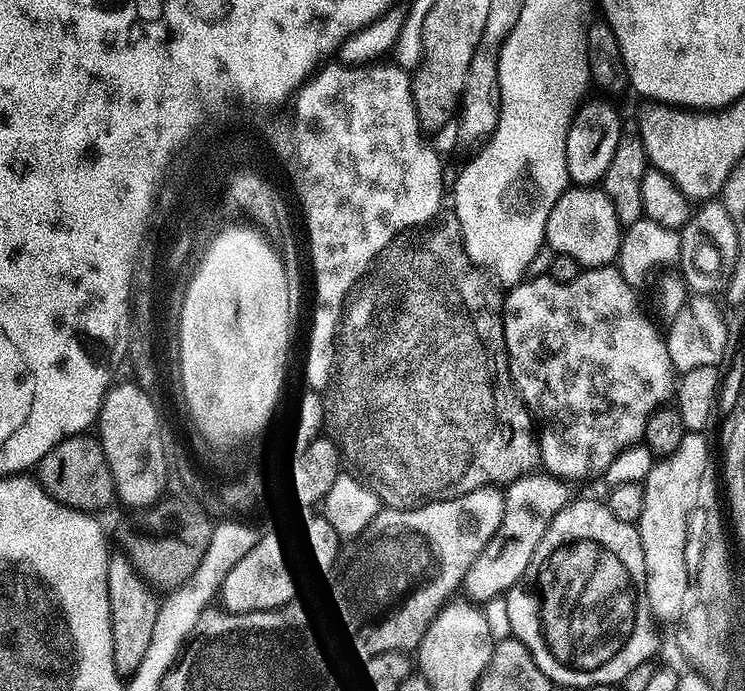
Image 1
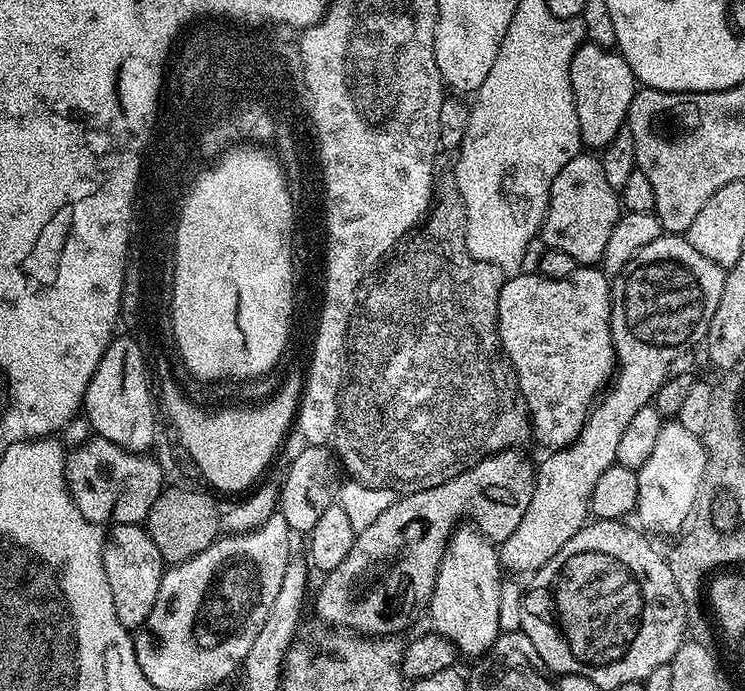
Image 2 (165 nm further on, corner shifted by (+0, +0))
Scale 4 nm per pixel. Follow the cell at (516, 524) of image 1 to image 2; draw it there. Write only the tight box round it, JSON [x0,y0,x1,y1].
[499,234,725,574]

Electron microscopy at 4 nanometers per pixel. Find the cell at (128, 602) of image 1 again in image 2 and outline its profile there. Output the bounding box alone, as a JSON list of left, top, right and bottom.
[102,524,166,630]

